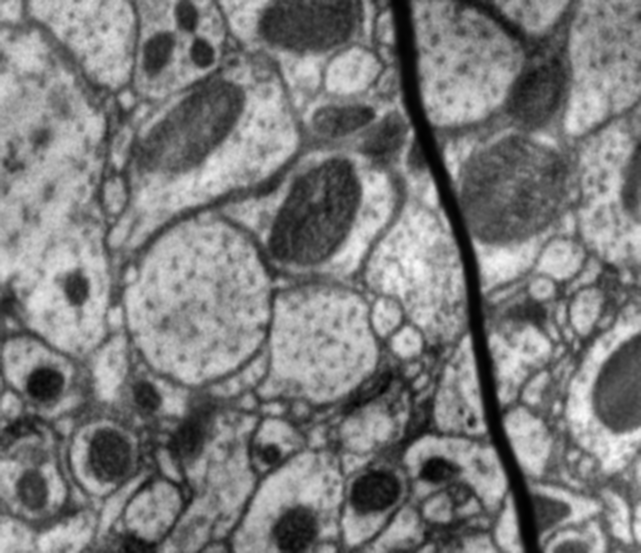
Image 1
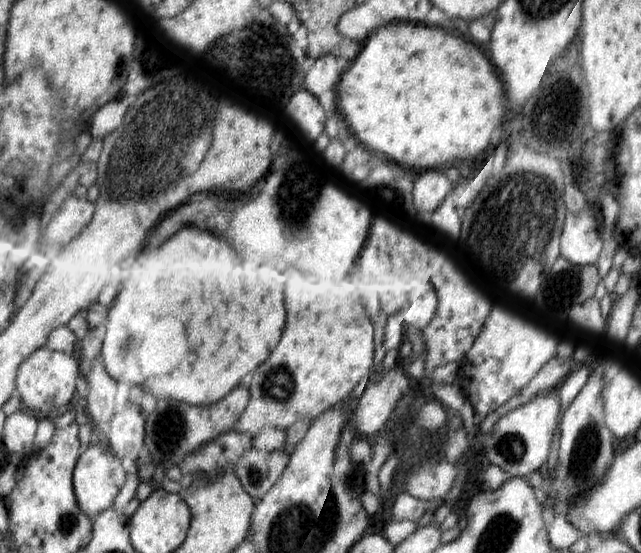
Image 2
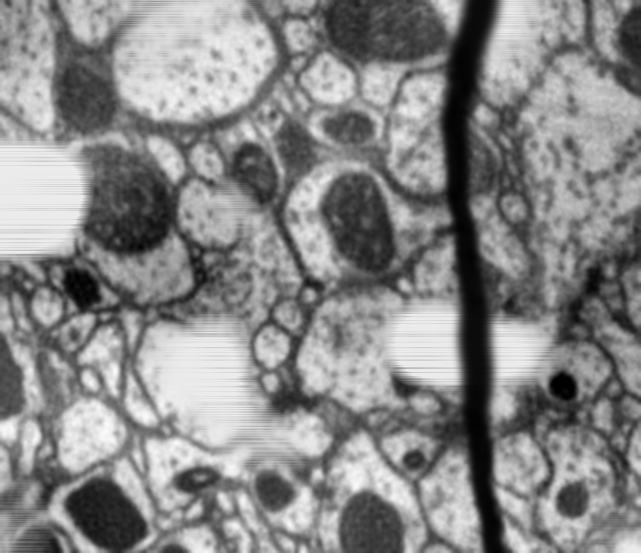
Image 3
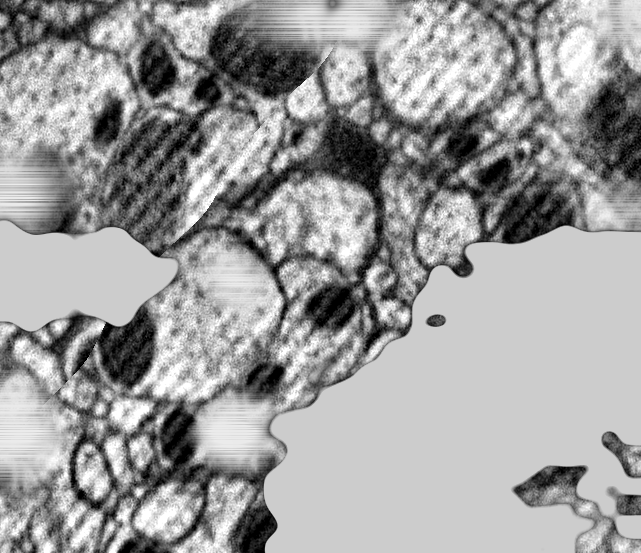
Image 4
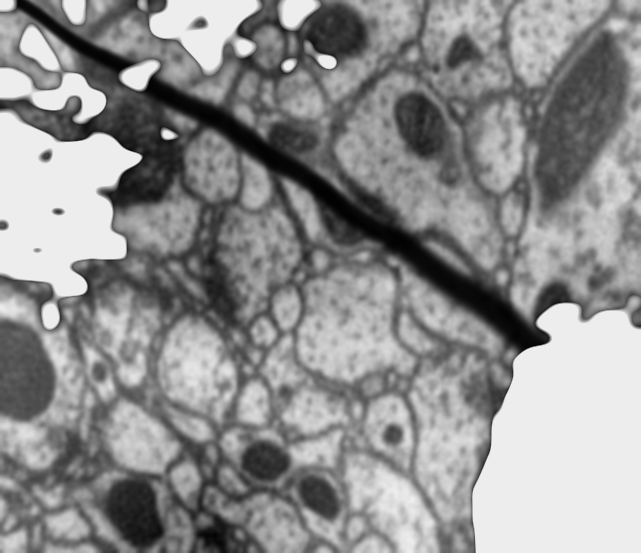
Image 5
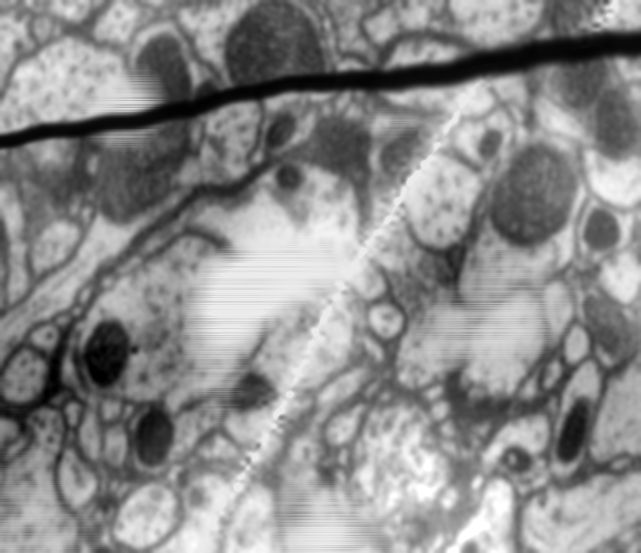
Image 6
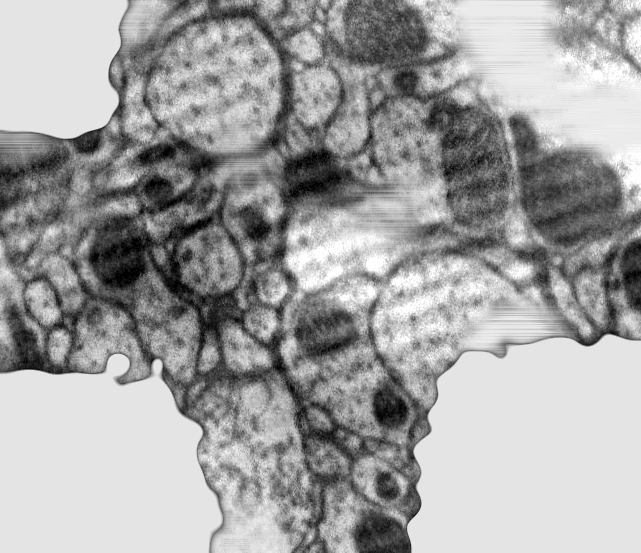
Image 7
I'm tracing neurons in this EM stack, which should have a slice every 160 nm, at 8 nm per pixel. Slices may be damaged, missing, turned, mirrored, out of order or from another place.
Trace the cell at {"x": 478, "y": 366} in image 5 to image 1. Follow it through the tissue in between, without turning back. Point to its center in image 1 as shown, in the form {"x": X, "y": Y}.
{"x": 214, "y": 447}

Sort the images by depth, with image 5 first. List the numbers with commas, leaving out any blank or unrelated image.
5, 1, 3, 2, 6, 4, 7

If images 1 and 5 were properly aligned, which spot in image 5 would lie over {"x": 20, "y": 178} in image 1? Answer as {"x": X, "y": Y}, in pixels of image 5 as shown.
{"x": 612, "y": 203}

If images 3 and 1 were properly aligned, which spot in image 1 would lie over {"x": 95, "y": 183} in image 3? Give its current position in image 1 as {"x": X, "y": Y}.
{"x": 534, "y": 188}

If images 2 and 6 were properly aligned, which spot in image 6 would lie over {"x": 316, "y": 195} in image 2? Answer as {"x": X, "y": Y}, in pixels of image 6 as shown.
{"x": 307, "y": 188}

